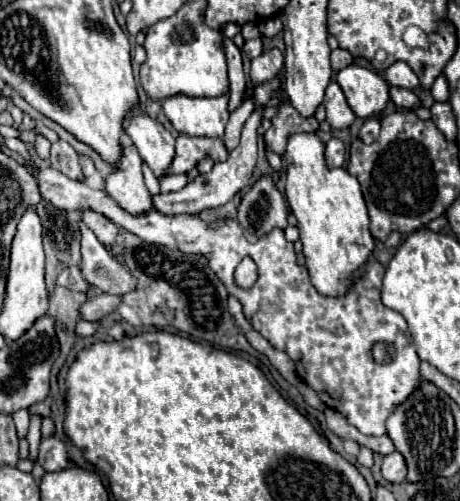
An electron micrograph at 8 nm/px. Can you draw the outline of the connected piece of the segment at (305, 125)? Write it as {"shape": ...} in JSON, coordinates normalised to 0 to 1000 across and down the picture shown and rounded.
{"shape":[[[607,204],[598,236],[589,236],[589,255],[576,263],[576,283],[602,307],[620,303],[628,271],[646,263],[693,263],[693,244],[680,236],[659,236],[628,204]]]}

